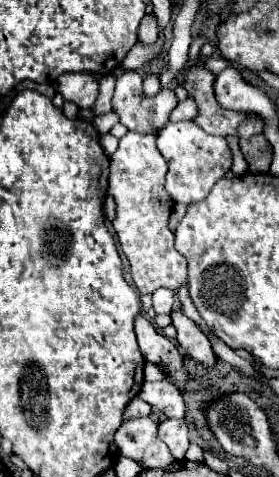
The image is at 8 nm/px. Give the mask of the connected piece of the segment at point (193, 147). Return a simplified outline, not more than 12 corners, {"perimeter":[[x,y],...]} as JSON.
{"perimeter":[[194,121],[160,129],[166,191],[202,201],[232,169],[226,139]]}

